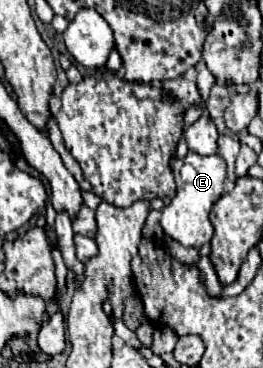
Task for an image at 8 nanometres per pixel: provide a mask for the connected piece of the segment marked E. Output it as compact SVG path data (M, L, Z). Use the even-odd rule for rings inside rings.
M188 152L184 158L176 158L173 164L173 175L176 178L176 196L172 202L162 210L162 230L166 236L174 238L182 246L196 246L210 242L214 228L208 220L212 204L224 194L224 178L226 178L226 162L220 154L200 156Z

